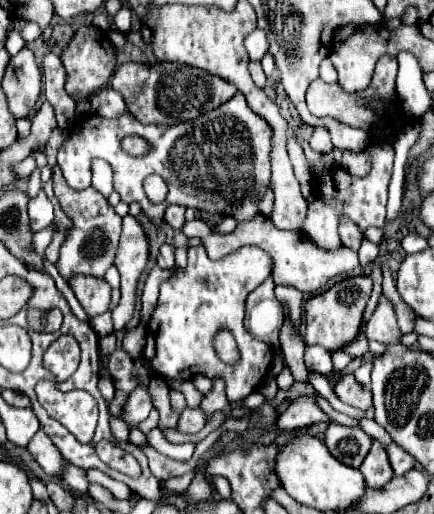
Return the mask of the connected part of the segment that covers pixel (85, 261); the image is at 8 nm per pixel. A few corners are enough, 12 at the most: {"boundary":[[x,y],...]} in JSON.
{"boundary":[[55,165],[55,197],[71,219],[55,263],[103,277],[121,217],[93,187],[71,189]]}

